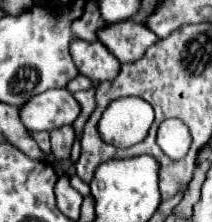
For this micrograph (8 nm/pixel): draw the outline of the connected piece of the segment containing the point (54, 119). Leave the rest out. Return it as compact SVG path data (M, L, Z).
M67 88L49 90L41 96L33 96L21 112L21 122L27 130L53 130L65 124L73 124L81 112L79 102Z

